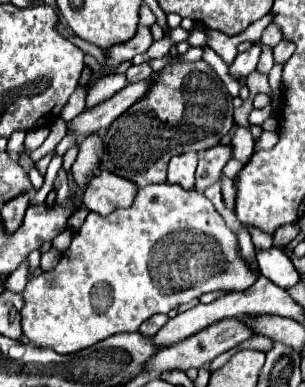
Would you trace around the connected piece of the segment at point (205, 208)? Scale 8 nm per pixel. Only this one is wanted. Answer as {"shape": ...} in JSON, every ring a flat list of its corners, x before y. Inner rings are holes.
{"shape":[[153,184,141,188,127,210,115,210,109,216,89,212,83,226,73,234,73,242,67,252,63,252,59,264,27,282,23,290,25,306,21,310,23,334,39,348,71,354,107,336,137,332,149,316,167,314,205,292,247,290,257,278,259,272,251,270,241,258,235,232,227,228,211,200,197,190,185,190,177,184]]}

